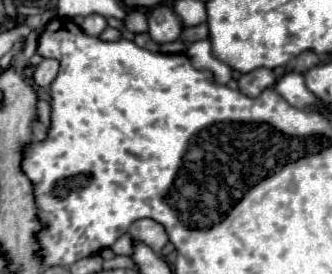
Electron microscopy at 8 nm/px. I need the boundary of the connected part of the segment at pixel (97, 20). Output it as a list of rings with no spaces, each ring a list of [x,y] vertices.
[[[87,16],[83,18],[81,30],[87,32],[89,36],[99,36],[99,32],[105,28],[105,18],[103,16]]]

